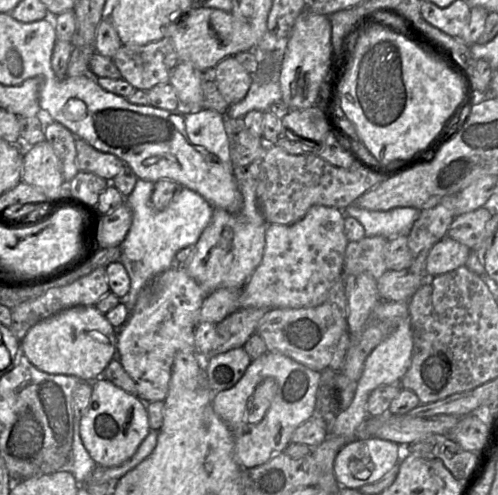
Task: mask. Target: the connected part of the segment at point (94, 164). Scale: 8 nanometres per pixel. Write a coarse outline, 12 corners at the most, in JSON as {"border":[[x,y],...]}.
{"border":[[76,138],[78,171],[113,179],[123,168],[117,156]]}

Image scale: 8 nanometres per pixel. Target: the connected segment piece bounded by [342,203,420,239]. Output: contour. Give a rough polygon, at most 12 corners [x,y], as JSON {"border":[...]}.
{"border":[[354,203],[342,211],[365,236],[408,236],[420,215],[414,207],[375,211]]}

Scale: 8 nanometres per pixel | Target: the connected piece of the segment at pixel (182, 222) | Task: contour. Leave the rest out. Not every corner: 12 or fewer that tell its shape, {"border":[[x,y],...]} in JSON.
{"border":[[154,182],[125,198],[119,261],[129,315],[148,281],[196,244],[214,209],[182,187],[159,211]]}

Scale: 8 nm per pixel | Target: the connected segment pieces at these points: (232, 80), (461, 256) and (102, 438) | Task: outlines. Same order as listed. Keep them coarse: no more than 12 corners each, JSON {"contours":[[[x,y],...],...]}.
{"contours":[[[235,56],[208,76],[230,105],[241,101],[253,75]],[[445,236],[429,251],[428,278],[464,266],[471,249]],[[99,377],[80,421],[97,465],[129,460],[147,404]]]}

